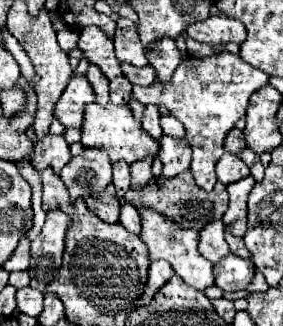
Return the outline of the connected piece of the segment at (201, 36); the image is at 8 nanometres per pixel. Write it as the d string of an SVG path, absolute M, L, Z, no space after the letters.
M211 16L203 22L195 22L187 28L187 34L191 38L195 38L197 42L205 42L205 44L241 44L245 42L245 26L239 20L233 18L223 18L223 16Z

